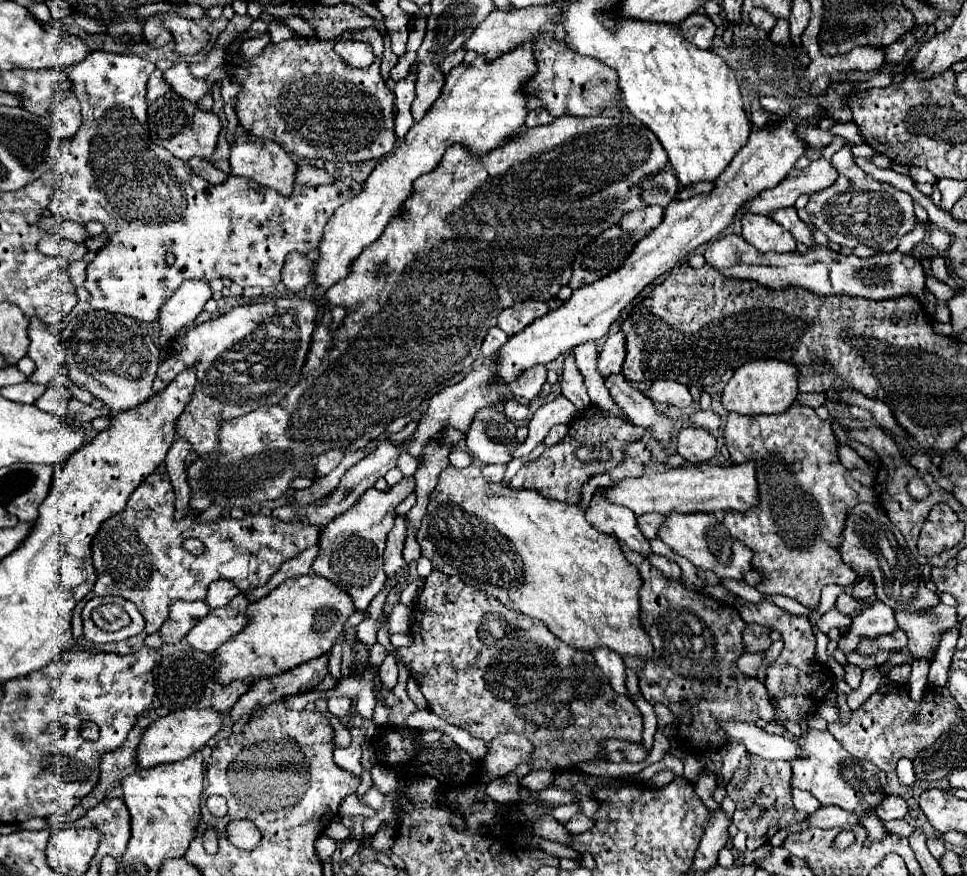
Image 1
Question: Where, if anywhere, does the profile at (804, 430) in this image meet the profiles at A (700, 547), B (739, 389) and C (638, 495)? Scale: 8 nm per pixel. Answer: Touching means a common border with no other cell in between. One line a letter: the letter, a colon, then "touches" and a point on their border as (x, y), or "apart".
A: touches (740, 541)
B: touches (762, 413)
C: touches (756, 483)

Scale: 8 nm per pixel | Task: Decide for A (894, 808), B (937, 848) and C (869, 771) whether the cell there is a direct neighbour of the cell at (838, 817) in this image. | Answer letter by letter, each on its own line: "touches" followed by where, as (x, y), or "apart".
A: apart
B: apart
C: touches (843, 808)

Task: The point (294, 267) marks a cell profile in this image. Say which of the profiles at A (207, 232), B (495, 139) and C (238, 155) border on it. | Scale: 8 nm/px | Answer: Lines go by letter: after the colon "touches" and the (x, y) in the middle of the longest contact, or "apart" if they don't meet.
A: touches (285, 259)
B: touches (313, 271)
C: apart

